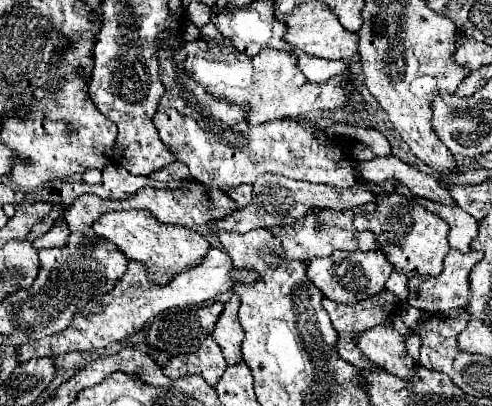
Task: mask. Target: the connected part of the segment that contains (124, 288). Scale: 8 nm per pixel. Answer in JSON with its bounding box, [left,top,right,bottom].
[20,250,260,362]

